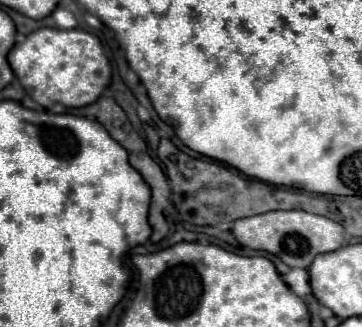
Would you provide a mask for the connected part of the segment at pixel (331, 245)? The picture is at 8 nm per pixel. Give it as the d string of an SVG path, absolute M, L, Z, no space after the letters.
M270 211L238 219L234 221L232 233L240 245L256 251L268 251L280 257L280 261L284 261L288 267L302 267L302 269L308 269L316 255L332 253L344 245L342 225L334 223L328 217L320 217L306 211Z

